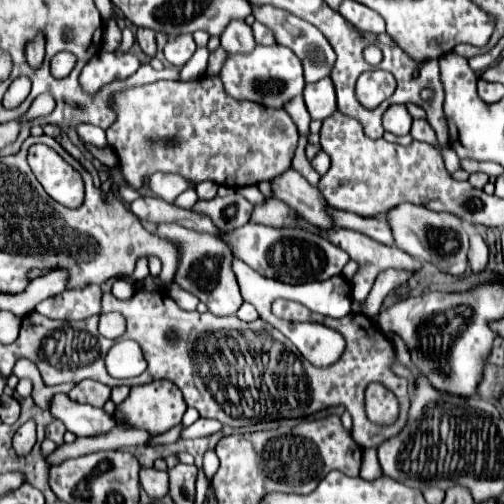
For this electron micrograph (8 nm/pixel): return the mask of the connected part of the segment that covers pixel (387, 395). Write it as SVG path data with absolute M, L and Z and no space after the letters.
M369 383L365 395L367 419L375 425L391 425L399 417L399 401L391 391L385 391L381 383Z

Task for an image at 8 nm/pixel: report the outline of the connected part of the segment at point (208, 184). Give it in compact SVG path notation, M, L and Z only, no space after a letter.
M203 181L203 183L199 183L197 187L195 187L195 191L197 191L197 195L199 195L199 199L211 199L211 197L215 197L217 195L217 183L213 183L213 181Z

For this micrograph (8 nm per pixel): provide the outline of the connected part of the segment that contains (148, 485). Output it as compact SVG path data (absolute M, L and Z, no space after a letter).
M141 469L141 487L151 499L163 499L167 495L167 473L157 469Z

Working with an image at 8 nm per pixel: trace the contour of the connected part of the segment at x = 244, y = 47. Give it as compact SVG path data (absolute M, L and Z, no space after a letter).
M231 19L221 35L221 47L229 53L247 53L255 47L253 31L243 19Z

